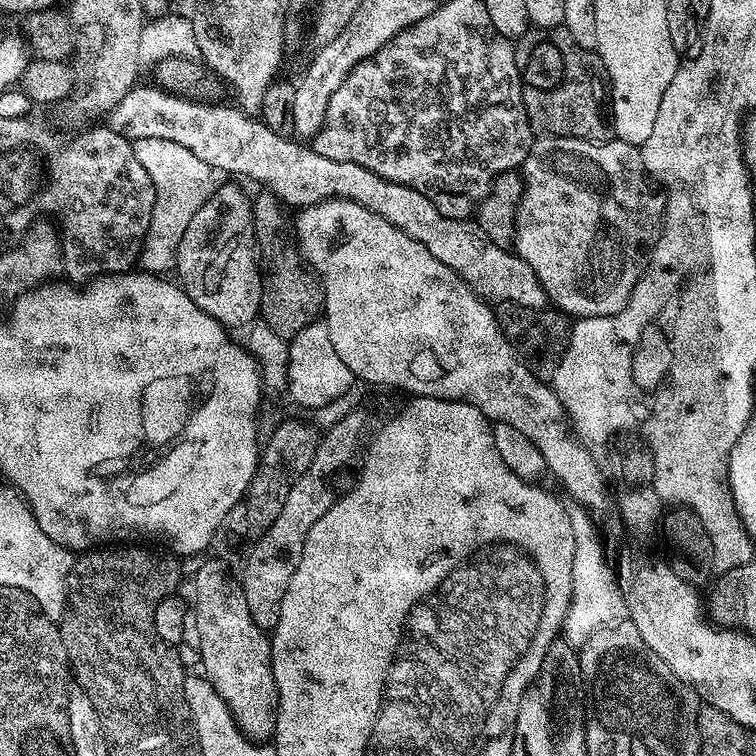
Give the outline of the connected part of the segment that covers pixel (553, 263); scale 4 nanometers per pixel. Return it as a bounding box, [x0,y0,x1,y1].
[514,135,664,318]

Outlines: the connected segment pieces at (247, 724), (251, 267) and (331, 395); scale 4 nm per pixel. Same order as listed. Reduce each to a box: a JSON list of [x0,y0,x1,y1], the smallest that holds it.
[[194,562,280,742],[174,184,262,330],[287,320,355,410]]

